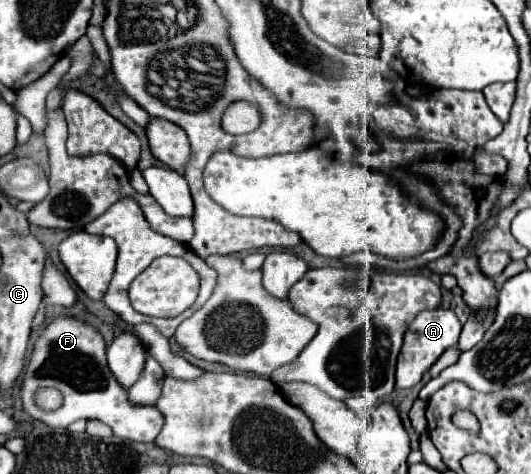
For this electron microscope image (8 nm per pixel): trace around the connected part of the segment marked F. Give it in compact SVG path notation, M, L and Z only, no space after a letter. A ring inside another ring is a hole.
M58 315L54 317L38 335L30 361L24 371L22 381L22 405L24 411L48 427L60 427L78 421L78 419L98 419L106 423L116 437L150 443L156 439L164 425L164 415L160 415L156 405L134 405L128 399L126 389L116 383L112 371L108 371L106 361L106 343L102 333L88 325L82 319ZM38 387L56 387L64 393L64 405L56 411L42 411L34 403L34 391Z

